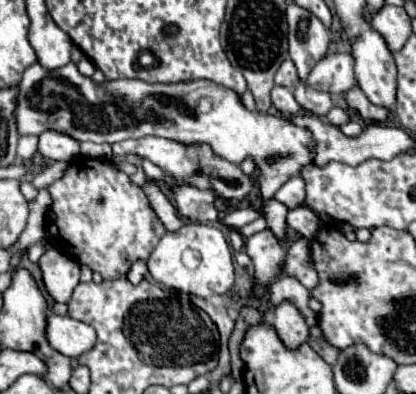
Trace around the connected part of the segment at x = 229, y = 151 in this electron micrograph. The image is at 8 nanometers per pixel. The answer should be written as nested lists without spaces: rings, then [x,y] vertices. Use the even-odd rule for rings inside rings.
[[[68,62],[64,68],[58,70],[44,70],[40,64],[32,64],[32,68],[26,68],[20,80],[16,120],[20,136],[24,134],[40,136],[44,130],[58,130],[80,142],[90,140],[90,142],[108,142],[108,144],[122,142],[128,138],[160,136],[176,140],[180,144],[208,144],[216,152],[216,156],[232,164],[240,164],[244,158],[252,158],[258,168],[256,184],[264,200],[272,198],[288,178],[298,176],[306,164],[312,164],[312,148],[314,148],[312,132],[308,132],[308,128],[296,126],[286,116],[250,112],[242,106],[236,92],[216,82],[192,80],[178,84],[150,84],[144,80],[114,80],[114,82],[94,84],[90,78],[78,72],[74,62]]]

